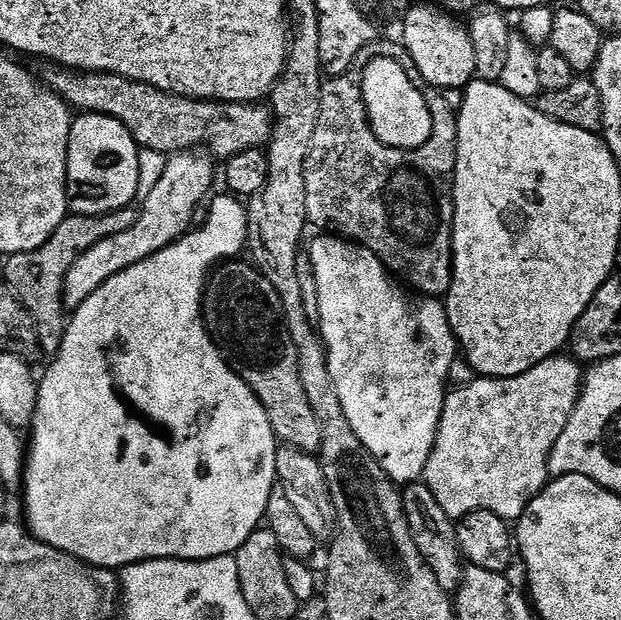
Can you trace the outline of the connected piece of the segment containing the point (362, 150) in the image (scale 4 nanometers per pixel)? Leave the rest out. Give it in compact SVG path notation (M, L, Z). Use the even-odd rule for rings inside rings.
M397 44L390 50L390 57L400 62L413 84L423 91L425 102L433 116L432 135L421 147L413 150L393 149L391 152L382 140L376 138L363 98L362 72L366 58L364 54L359 54L355 57L352 68L344 74L329 77L320 93L318 124L314 130L314 140L310 140L310 152L304 173L306 212L309 223L313 227L316 225L317 231L365 246L378 256L385 270L401 279L408 278L407 285L413 291L424 296L444 296L452 283L454 208L450 189L450 168L456 164L458 114L454 106L444 99L447 98L445 91L428 85L425 77L415 66L414 58L403 44Z

